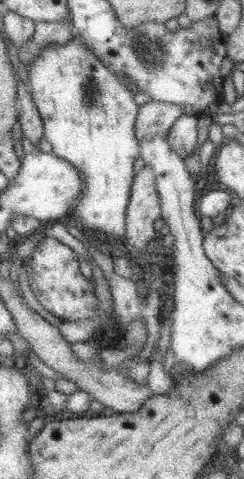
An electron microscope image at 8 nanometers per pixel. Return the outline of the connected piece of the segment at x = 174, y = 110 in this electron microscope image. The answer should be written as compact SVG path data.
M149 101L137 108L134 138L140 143L155 134L165 134L181 114L181 105Z

